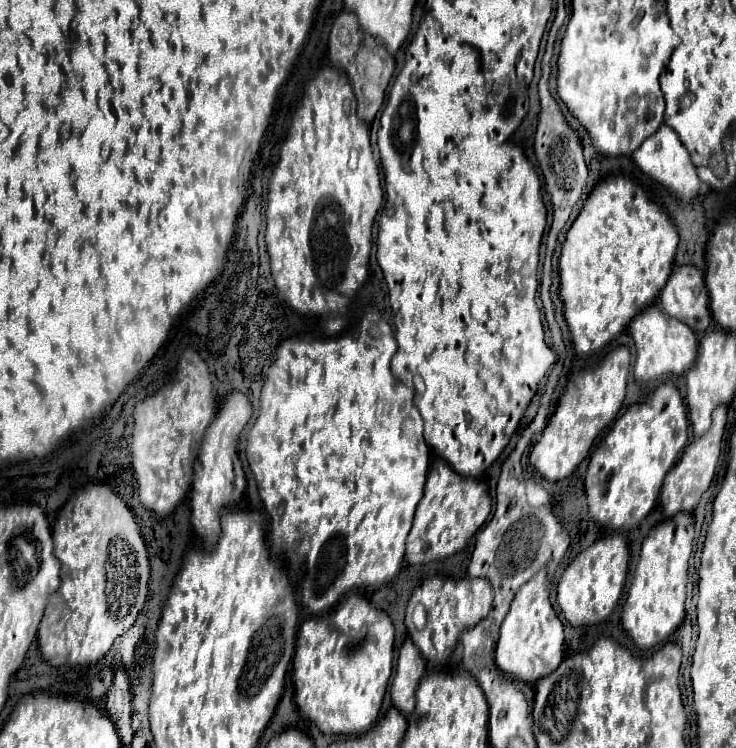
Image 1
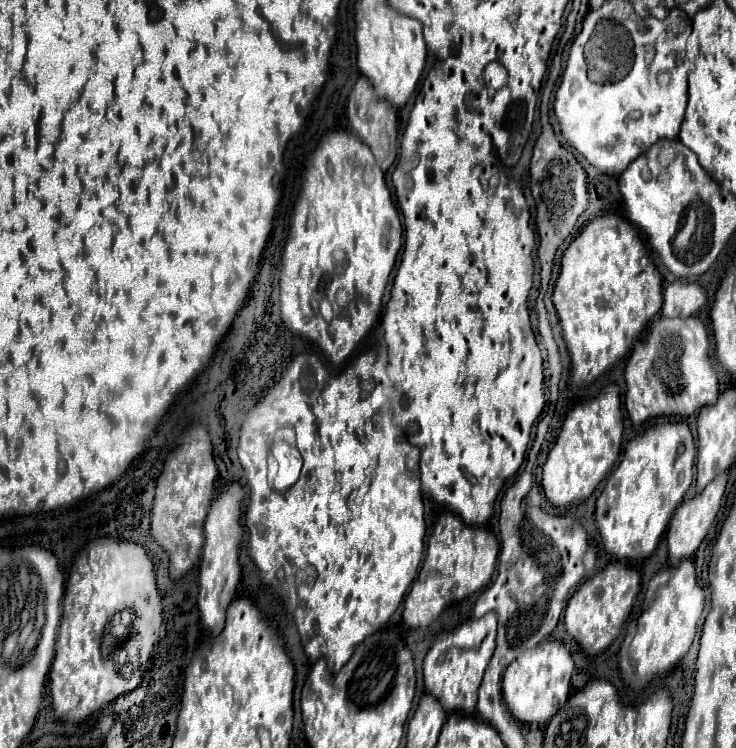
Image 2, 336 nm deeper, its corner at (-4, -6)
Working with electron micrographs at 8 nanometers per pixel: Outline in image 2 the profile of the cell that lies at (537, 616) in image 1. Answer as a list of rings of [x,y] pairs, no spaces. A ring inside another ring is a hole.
[[[548,639],[536,645],[532,651],[514,659],[502,679],[502,695],[508,709],[522,723],[544,725],[556,711],[566,703],[570,695],[570,677],[574,671],[574,661],[568,647],[558,639]]]

